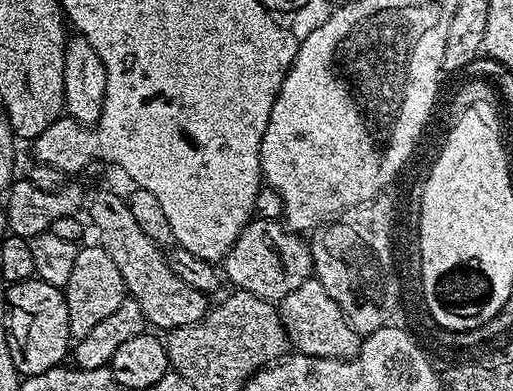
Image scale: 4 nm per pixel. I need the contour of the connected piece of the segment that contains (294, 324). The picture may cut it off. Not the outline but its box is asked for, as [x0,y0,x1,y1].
[279,279,362,359]

